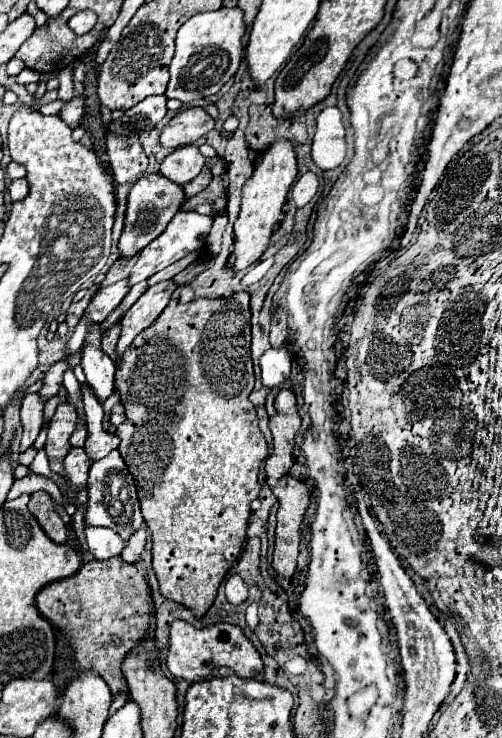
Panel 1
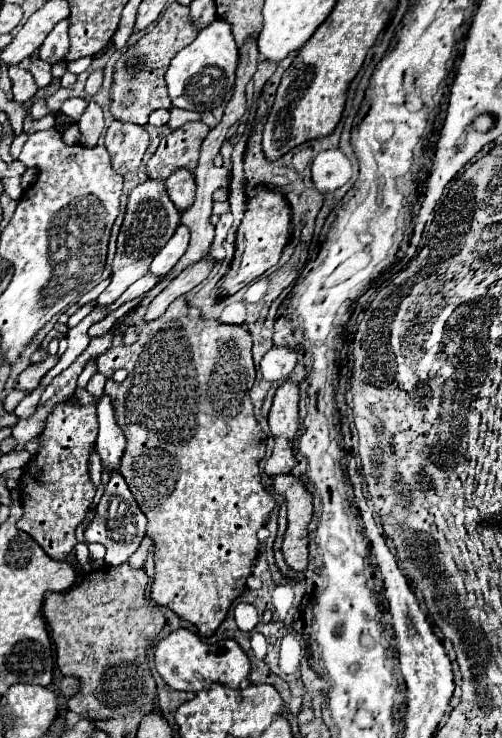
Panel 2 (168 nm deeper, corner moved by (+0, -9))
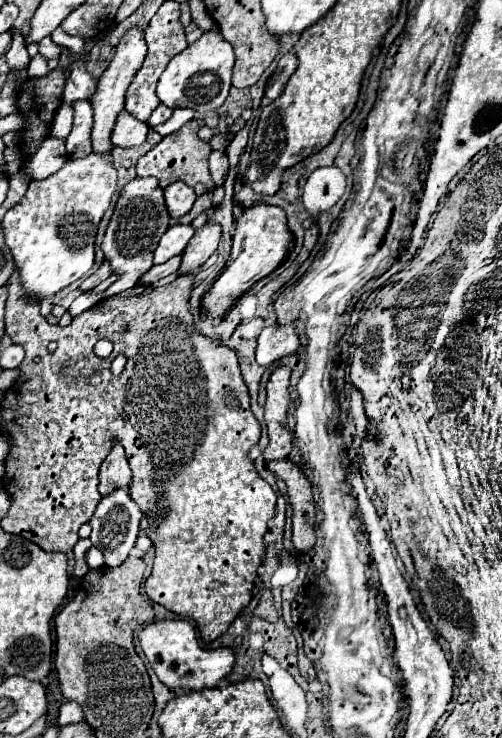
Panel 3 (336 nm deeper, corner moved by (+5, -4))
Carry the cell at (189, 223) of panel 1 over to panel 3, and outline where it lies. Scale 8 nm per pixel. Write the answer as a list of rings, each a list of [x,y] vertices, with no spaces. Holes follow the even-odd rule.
[[[174,224],[166,230],[166,234],[160,238],[156,252],[154,252],[154,264],[164,264],[172,256],[178,256],[184,252],[188,240],[194,236],[194,228],[190,224]]]

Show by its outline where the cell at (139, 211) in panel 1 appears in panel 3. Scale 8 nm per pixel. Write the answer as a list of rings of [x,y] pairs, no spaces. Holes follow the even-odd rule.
[[[134,178],[120,190],[120,198],[102,240],[104,256],[112,264],[112,272],[118,274],[118,280],[104,292],[106,298],[136,286],[140,274],[152,266],[154,250],[168,226],[170,216],[164,204],[162,188],[156,184],[156,178]]]

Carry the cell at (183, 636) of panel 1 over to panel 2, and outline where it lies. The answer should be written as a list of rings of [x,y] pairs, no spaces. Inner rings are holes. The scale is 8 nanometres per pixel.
[[[177,629],[167,637],[159,639],[153,649],[155,649],[155,667],[161,679],[171,689],[177,689],[177,691],[197,693],[197,691],[209,689],[213,683],[223,683],[231,689],[239,689],[241,683],[251,673],[249,657],[233,639],[221,639],[213,645],[207,645],[189,629]]]

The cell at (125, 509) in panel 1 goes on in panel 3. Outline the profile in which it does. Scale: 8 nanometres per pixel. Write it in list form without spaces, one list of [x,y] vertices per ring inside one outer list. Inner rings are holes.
[[[116,490],[100,500],[96,514],[90,520],[90,526],[92,526],[92,534],[90,534],[92,544],[104,554],[104,564],[114,568],[120,566],[134,548],[134,542],[140,532],[140,510],[126,490]]]

